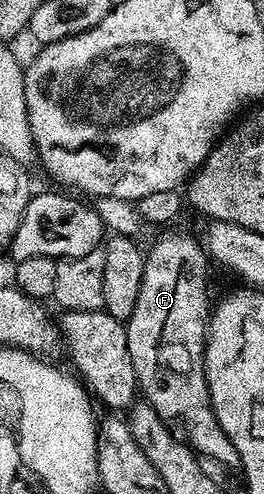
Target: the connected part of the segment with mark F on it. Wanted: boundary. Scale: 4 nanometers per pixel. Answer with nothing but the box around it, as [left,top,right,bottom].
[124,237,238,465]

